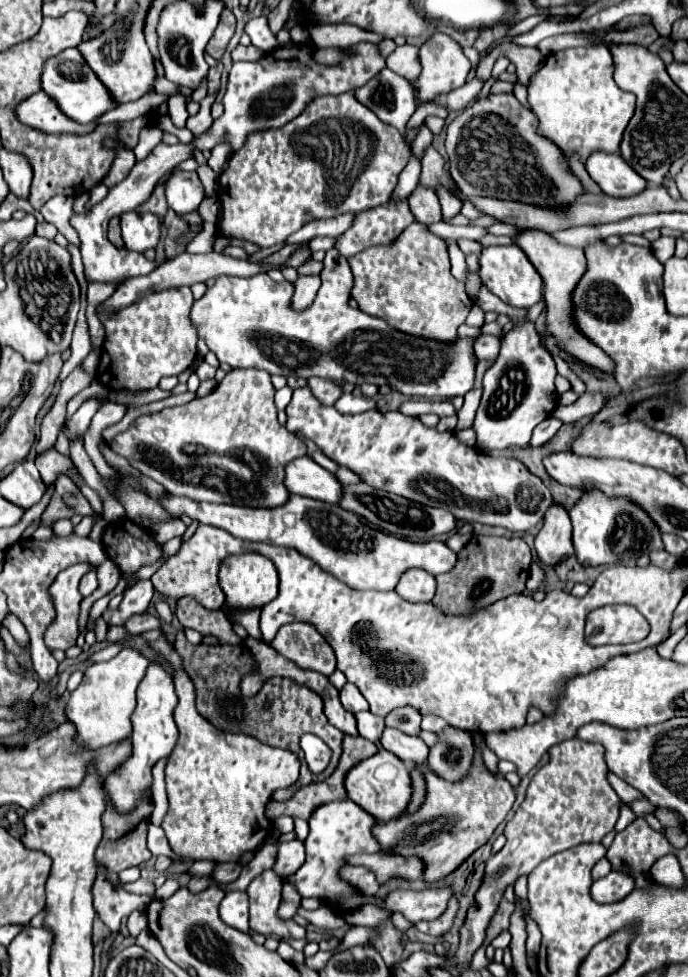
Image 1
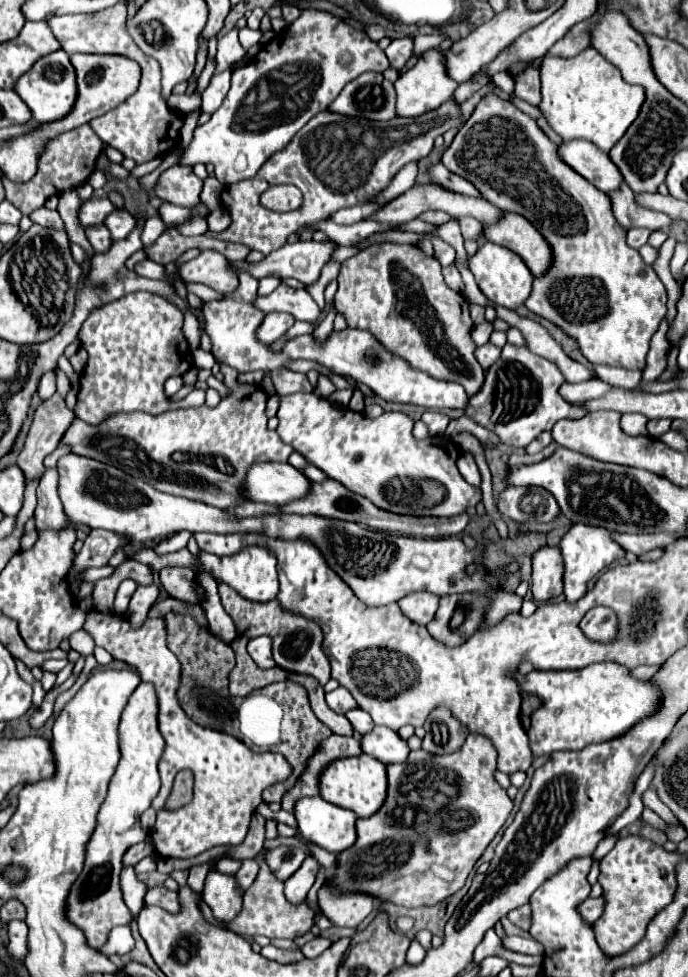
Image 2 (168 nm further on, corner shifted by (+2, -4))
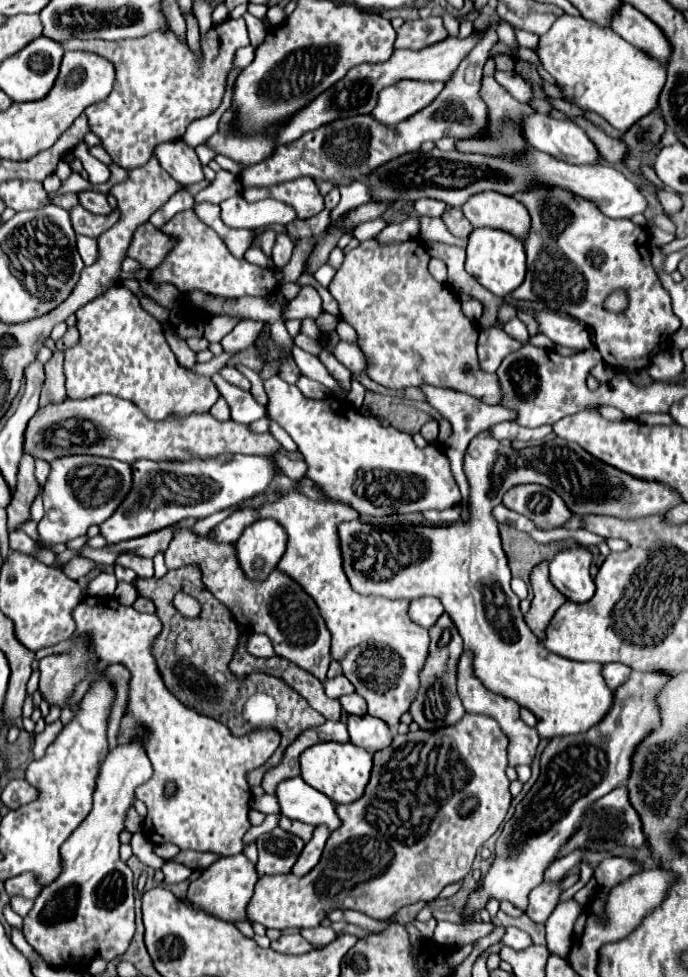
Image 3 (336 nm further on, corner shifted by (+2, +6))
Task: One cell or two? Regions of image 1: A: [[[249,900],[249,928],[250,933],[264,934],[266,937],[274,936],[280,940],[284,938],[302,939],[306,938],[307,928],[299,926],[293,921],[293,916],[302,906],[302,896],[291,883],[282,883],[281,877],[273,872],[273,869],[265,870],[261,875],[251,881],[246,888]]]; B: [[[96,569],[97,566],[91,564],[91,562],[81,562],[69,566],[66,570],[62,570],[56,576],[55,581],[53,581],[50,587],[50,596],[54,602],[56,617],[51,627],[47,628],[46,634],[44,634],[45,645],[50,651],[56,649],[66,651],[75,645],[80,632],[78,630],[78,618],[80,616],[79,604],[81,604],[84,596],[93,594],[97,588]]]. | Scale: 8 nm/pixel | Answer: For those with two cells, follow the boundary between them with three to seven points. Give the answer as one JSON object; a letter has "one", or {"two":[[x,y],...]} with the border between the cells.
{"A":{"two":[[285,884],[281,888],[281,898],[277,913],[282,918],[292,919]]},"B":{"two":[[95,569],[86,573],[80,579],[78,591],[84,595]]}}

